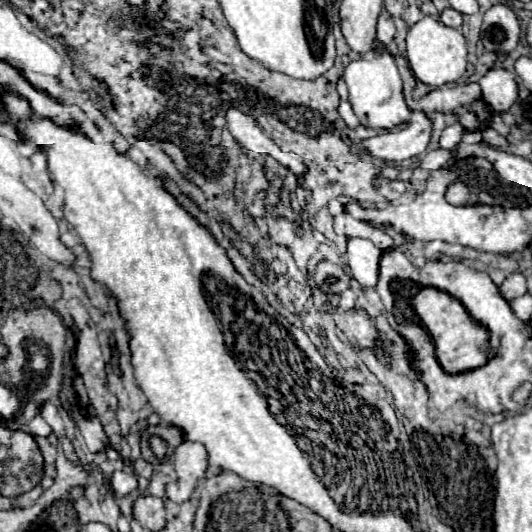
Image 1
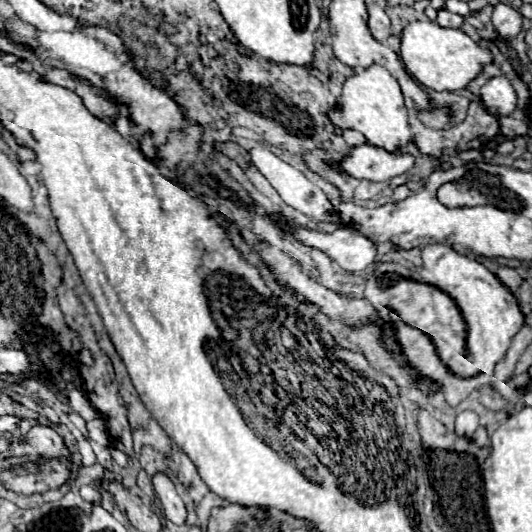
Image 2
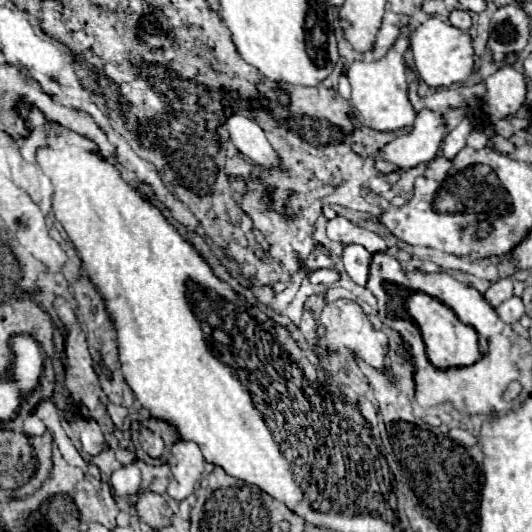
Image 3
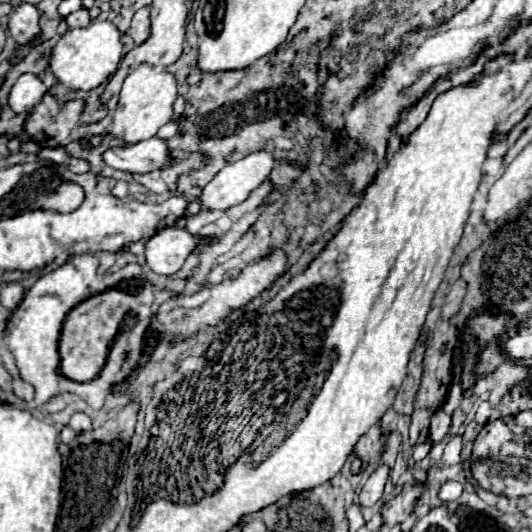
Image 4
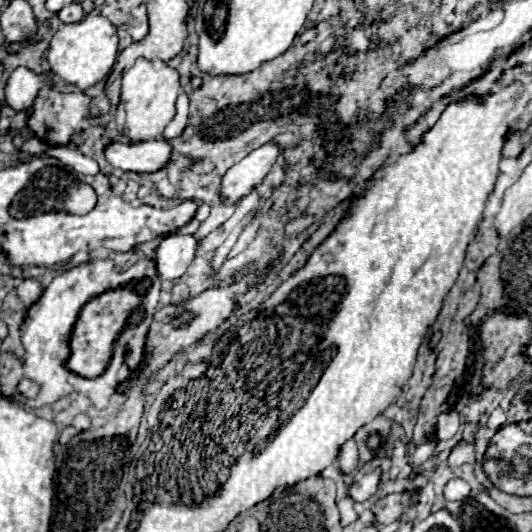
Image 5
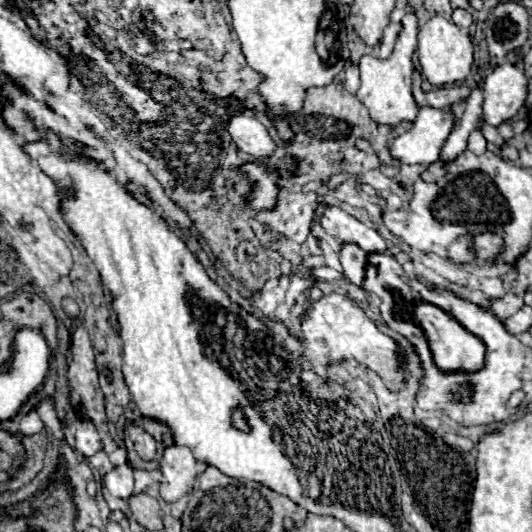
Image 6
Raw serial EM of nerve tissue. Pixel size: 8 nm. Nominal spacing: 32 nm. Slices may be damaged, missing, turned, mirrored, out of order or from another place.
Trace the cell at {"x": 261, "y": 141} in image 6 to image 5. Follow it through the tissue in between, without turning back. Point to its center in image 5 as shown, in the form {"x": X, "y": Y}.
{"x": 240, "y": 178}

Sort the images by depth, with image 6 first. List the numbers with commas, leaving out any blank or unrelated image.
6, 3, 1, 5, 4, 2

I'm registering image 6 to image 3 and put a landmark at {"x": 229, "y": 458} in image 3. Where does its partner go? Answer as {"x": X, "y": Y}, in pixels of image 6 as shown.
{"x": 223, "y": 459}

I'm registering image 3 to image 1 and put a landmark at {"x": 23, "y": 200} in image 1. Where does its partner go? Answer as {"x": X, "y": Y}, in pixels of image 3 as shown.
{"x": 9, "y": 193}

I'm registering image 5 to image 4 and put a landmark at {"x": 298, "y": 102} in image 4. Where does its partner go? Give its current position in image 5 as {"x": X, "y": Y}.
{"x": 301, "y": 101}

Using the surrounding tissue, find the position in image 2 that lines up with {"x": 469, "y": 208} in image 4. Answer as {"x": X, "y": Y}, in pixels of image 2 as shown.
{"x": 53, "y": 203}

